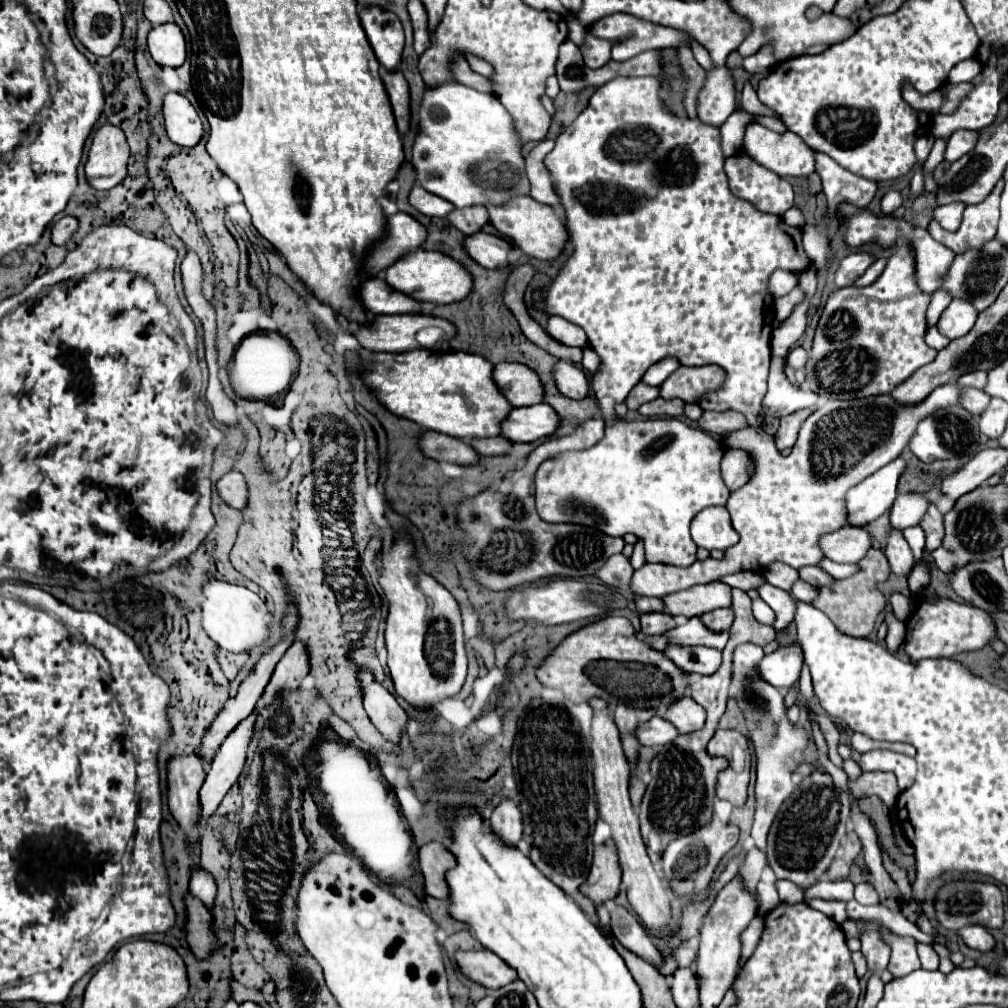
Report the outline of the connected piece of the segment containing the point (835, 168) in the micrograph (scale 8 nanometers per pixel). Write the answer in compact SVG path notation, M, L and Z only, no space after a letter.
M815 152L815 172L821 178L821 186L827 199L827 210L836 208L837 213L837 205L841 202L865 208L875 196L877 184L873 180L865 180L861 176L851 174L849 170L841 168L835 160L831 160L827 154Z

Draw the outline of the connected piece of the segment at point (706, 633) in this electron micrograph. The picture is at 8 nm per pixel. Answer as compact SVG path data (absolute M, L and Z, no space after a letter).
M693 616L689 618L683 626L677 626L673 628L671 632L659 636L659 638L651 638L647 640L653 648L657 650L663 650L667 642L673 642L673 644L685 644L685 646L709 646L709 648L717 648L717 650L723 650L725 644L729 640L729 632L713 632L713 630L707 630L707 626L701 622L701 618Z

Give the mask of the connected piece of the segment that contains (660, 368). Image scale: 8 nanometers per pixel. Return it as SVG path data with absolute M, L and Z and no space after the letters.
M667 356L667 360L659 360L659 364L653 364L653 366L645 372L643 380L657 386L657 384L665 382L665 378L667 378L669 374L673 374L679 366L681 366L681 364L679 364L679 360L675 360L675 356L673 356L673 358Z

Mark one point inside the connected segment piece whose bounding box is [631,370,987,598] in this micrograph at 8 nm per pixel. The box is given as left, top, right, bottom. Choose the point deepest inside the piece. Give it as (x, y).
(781, 513)

